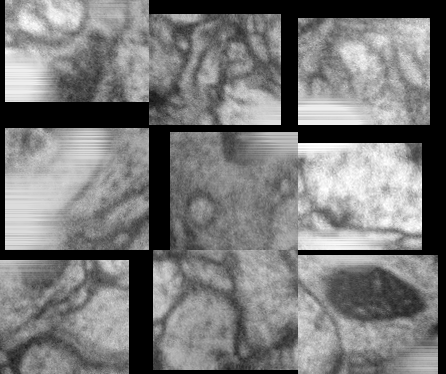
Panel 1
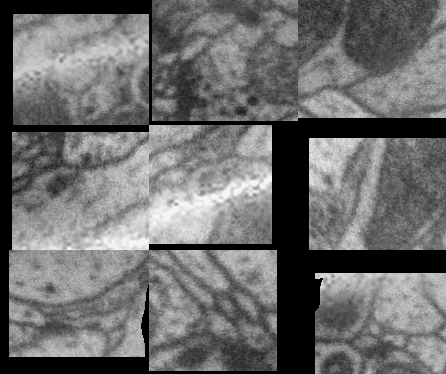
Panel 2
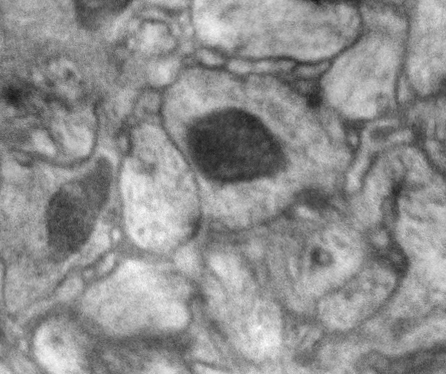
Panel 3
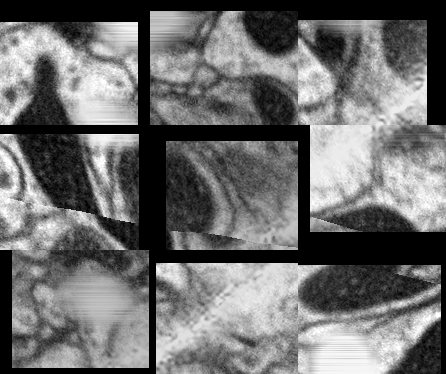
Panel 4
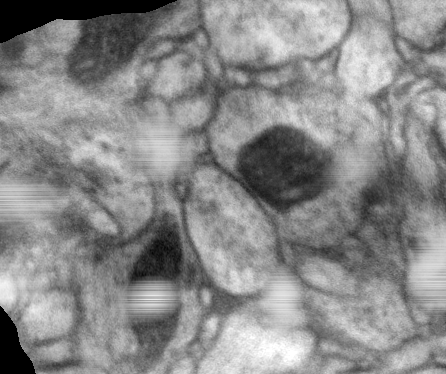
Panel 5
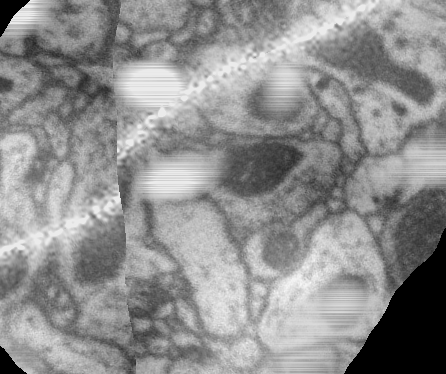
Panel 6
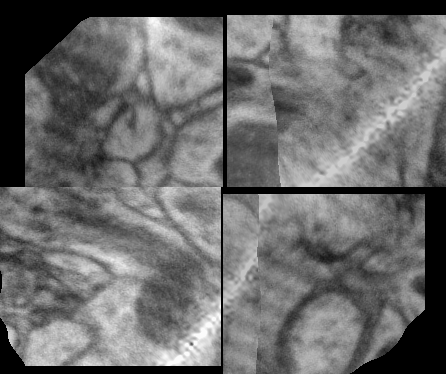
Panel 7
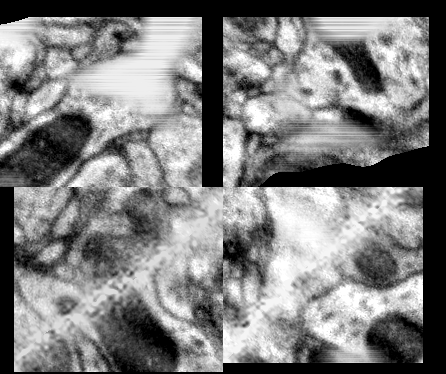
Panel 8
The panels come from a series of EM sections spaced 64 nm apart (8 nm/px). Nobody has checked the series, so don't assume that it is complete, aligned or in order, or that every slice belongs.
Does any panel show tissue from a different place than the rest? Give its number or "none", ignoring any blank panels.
2

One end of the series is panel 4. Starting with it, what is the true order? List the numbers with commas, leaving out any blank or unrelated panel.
4, 8, 6, 7, 5, 3, 1

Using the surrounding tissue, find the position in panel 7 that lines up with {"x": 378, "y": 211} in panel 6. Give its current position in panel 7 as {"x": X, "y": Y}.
{"x": 135, "y": 99}

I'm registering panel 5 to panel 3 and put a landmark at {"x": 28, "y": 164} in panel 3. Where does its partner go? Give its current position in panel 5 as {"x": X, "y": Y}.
{"x": 98, "y": 257}

